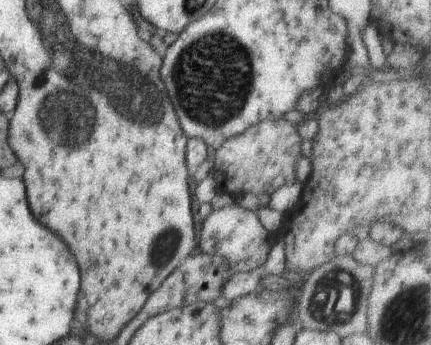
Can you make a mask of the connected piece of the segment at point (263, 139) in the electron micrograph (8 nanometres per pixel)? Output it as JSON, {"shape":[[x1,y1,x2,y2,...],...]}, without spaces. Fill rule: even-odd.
{"shape":[[282,118,260,121,242,134,225,140,215,150,213,161,212,177,217,182,218,192,228,192,236,198,247,192,271,195,279,186,296,180,294,163,302,156,301,142,295,125]]}

